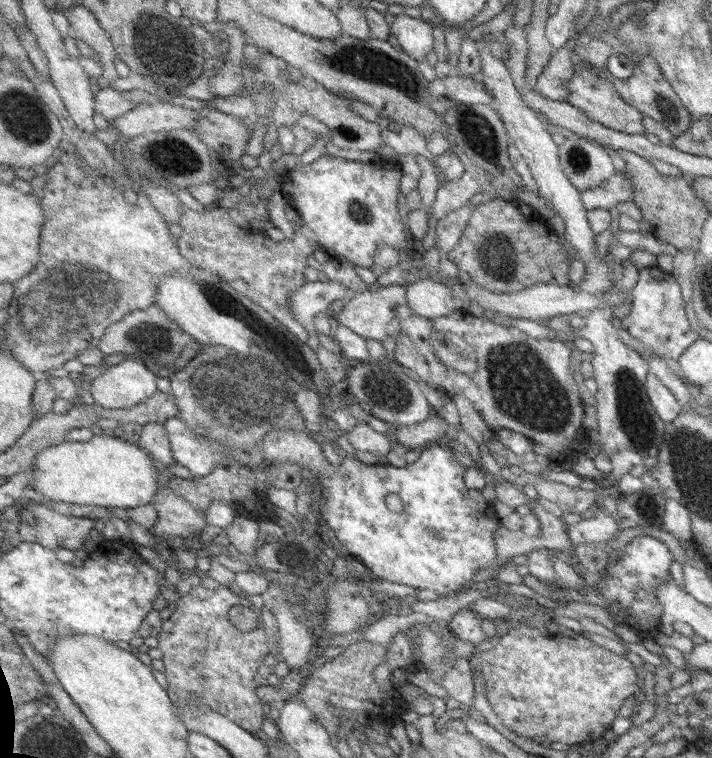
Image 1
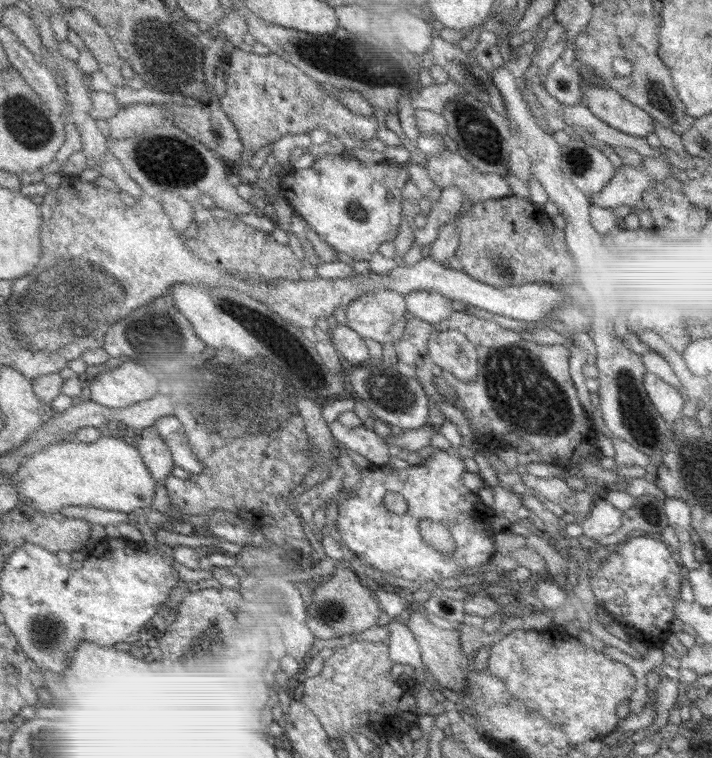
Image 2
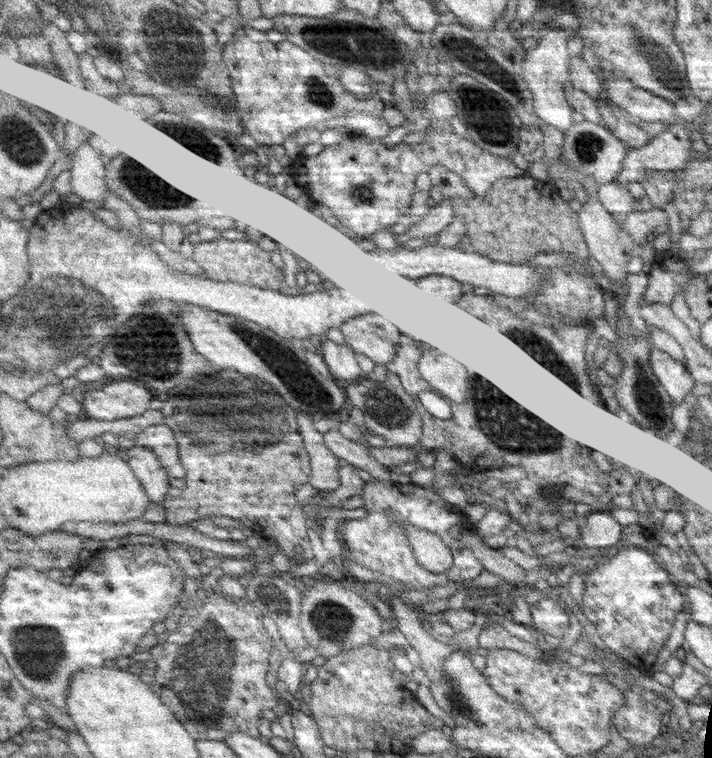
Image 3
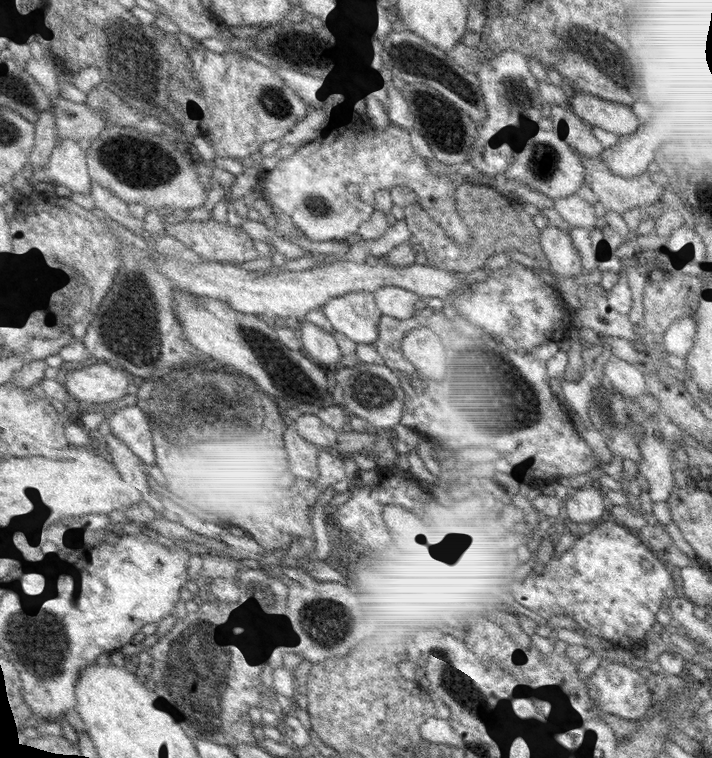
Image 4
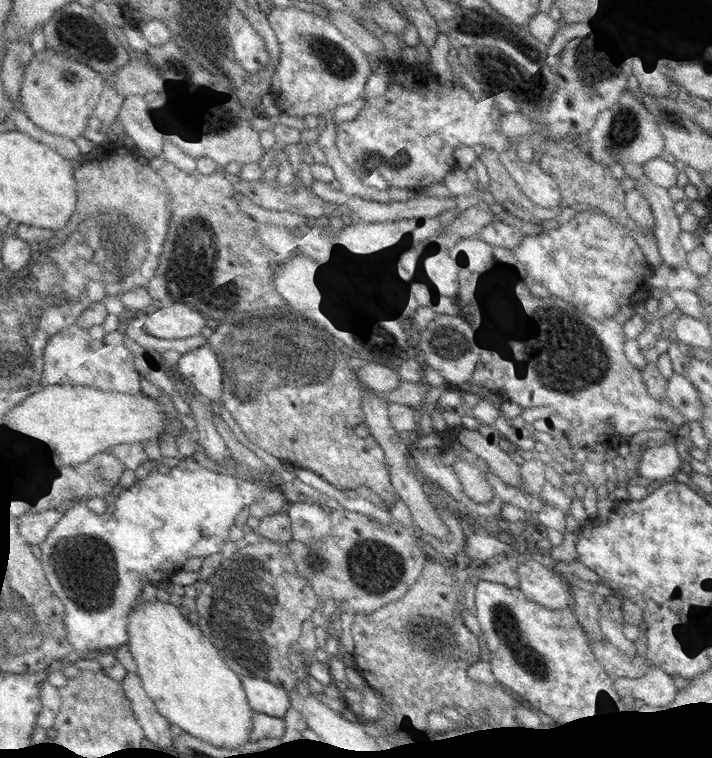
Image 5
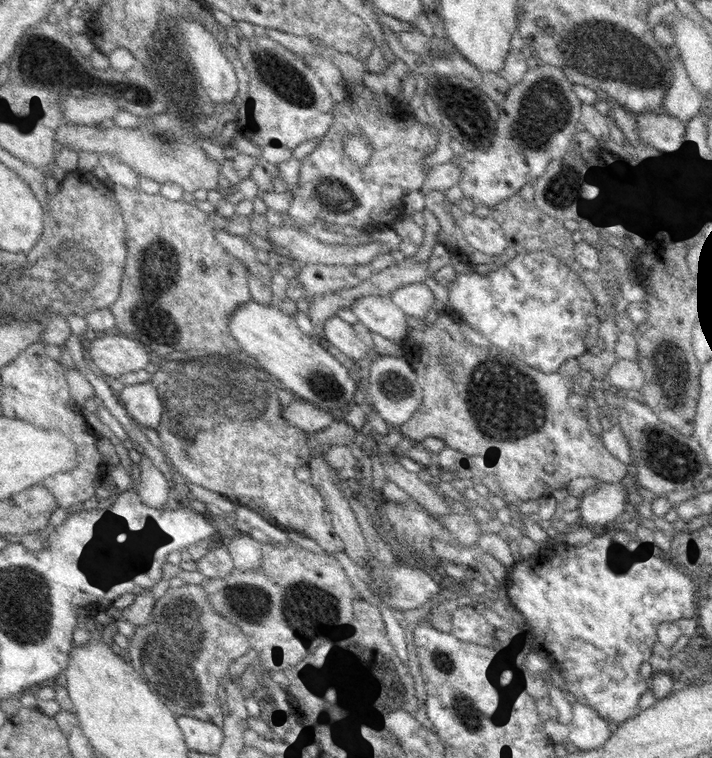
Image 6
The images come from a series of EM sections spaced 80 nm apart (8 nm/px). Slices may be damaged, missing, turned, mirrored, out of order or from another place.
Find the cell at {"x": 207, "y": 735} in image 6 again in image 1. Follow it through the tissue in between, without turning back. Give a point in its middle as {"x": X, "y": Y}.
{"x": 202, "y": 747}

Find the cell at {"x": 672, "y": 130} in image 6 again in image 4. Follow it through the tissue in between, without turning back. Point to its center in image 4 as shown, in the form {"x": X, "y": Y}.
{"x": 618, "y": 119}

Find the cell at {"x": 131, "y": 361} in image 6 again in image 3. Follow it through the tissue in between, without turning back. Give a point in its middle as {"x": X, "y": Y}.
{"x": 125, "y": 399}

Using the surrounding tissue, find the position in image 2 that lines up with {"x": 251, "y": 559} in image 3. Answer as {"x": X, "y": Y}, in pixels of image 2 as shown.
{"x": 253, "y": 556}

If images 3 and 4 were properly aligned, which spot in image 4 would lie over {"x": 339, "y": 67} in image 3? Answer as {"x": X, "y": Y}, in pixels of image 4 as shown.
{"x": 297, "y": 76}

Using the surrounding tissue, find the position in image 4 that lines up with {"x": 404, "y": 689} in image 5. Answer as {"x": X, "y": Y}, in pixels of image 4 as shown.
{"x": 362, "y": 748}

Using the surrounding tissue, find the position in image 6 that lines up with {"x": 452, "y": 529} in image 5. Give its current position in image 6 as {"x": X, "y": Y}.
{"x": 387, "y": 572}

